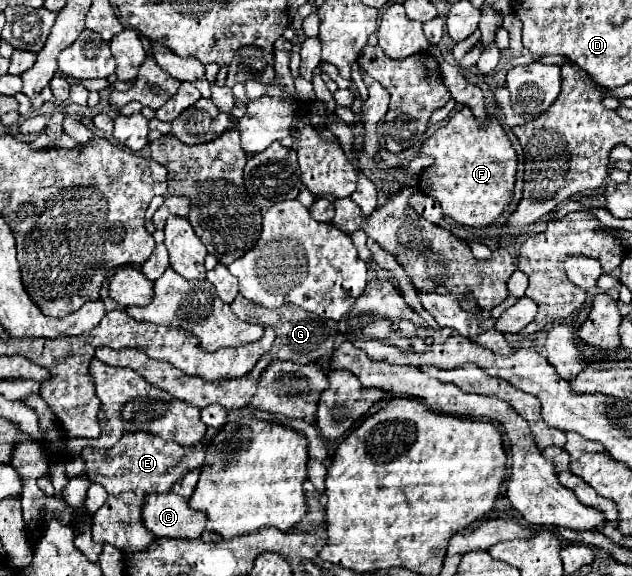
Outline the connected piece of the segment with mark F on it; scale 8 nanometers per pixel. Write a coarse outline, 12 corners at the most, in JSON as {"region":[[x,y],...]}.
{"region":[[463,106],[423,142],[419,190],[475,228],[497,224],[517,156],[497,116]]}

